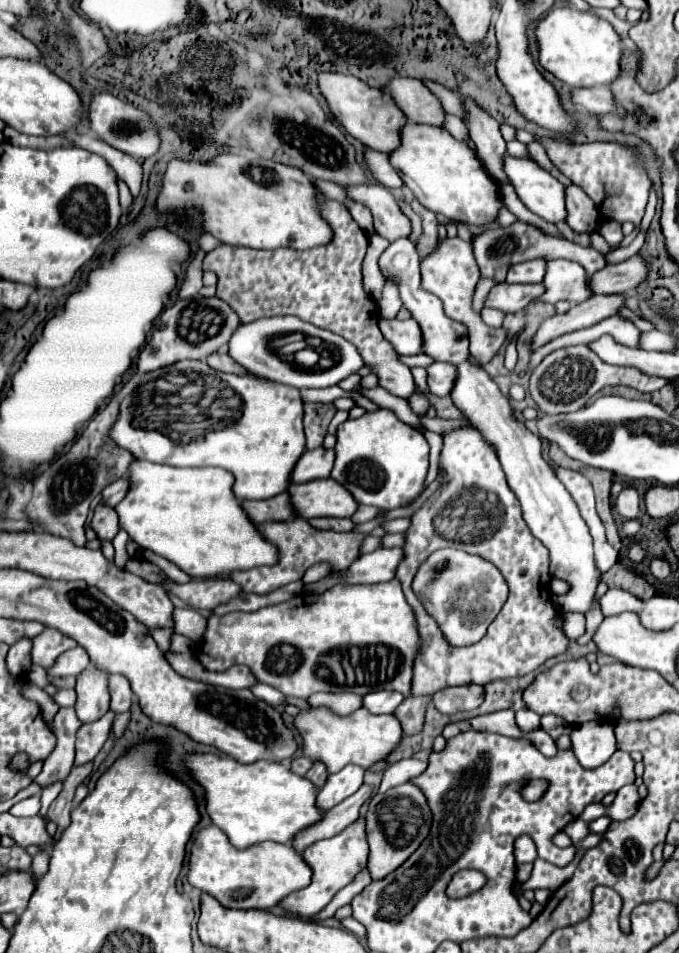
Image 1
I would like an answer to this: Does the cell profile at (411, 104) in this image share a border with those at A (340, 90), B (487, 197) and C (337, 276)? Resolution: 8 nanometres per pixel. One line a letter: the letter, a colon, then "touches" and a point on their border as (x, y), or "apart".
A: touches (396, 104)
B: touches (425, 123)
C: apart

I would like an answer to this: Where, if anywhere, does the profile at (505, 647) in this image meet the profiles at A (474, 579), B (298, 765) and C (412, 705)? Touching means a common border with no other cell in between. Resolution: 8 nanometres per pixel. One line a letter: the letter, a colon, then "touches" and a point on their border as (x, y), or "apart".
A: touches (434, 619)
B: apart
C: touches (420, 695)

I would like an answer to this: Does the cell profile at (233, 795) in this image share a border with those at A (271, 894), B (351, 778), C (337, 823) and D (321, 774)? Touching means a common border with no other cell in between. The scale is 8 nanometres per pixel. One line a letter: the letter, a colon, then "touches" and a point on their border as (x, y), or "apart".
A: touches (249, 846)
B: touches (316, 803)
C: touches (306, 827)
D: touches (311, 782)

